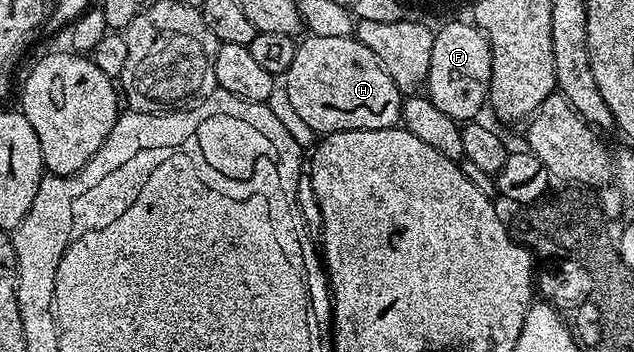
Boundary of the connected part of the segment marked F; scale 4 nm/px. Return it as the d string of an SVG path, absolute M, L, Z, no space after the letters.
M453 20L436 29L431 46L431 70L427 81L427 95L447 118L458 122L478 119L481 107L486 107L491 86L491 50L489 37L472 22Z

